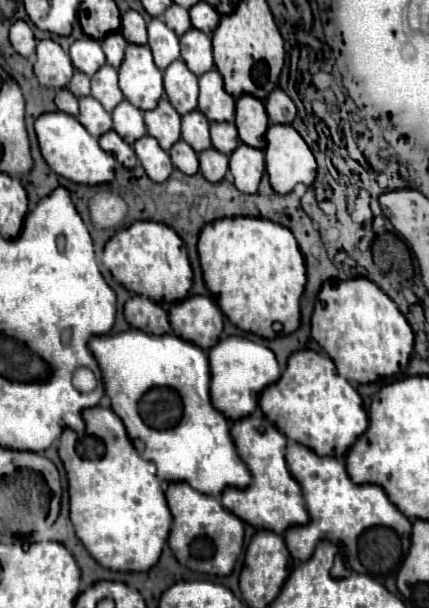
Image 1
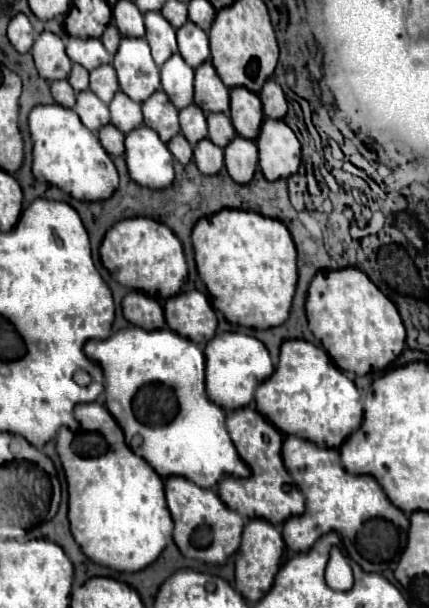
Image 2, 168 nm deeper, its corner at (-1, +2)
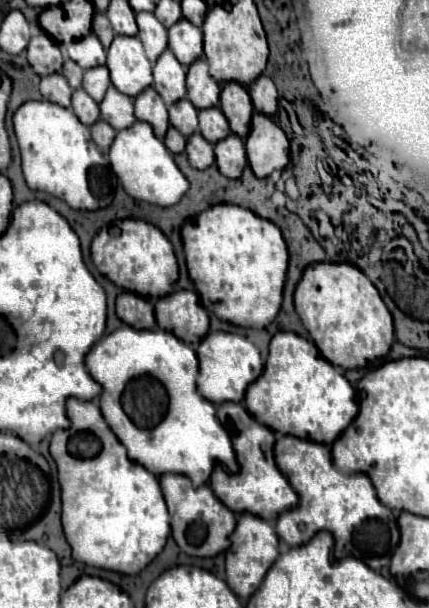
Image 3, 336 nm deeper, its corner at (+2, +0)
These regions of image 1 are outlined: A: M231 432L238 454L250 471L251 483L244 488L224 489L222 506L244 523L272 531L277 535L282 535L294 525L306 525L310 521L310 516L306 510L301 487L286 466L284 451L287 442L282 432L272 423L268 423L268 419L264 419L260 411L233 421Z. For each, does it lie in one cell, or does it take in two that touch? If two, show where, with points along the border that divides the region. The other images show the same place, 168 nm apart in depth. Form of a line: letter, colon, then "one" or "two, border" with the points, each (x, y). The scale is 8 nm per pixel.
A: one

